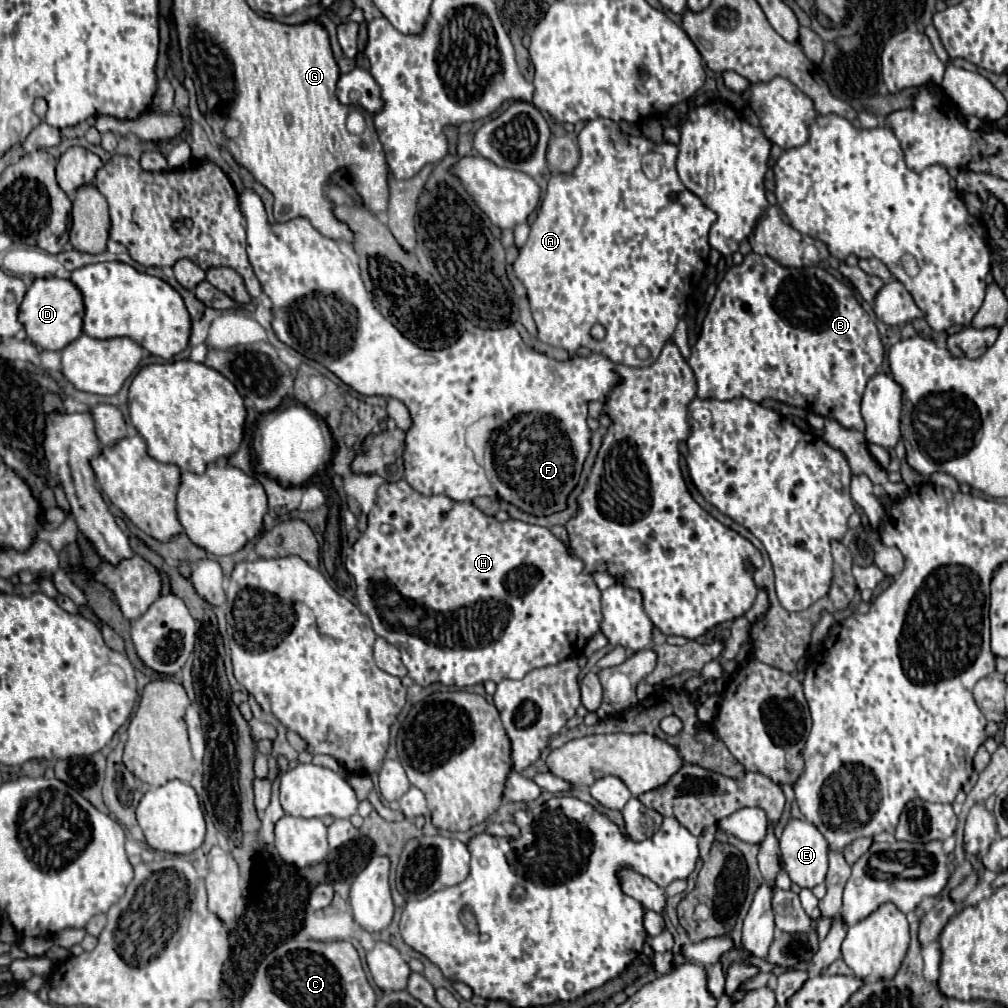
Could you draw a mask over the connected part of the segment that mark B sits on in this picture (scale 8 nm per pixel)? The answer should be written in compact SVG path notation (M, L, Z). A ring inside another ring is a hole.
M750 252L748 256L744 256L744 262L740 266L732 266L726 276L722 278L722 282L718 284L718 292L708 308L708 314L704 318L702 324L702 334L698 338L698 342L692 348L692 356L688 360L690 368L694 370L696 382L698 382L698 398L716 398L716 400L734 400L734 398L748 398L752 402L762 402L766 398L790 404L790 406L798 406L804 408L808 412L820 414L824 418L834 418L838 420L844 428L854 428L854 430L864 430L864 420L860 414L860 400L866 388L866 382L878 374L882 370L882 360L884 360L884 348L878 336L878 328L872 322L872 318L864 312L864 308L858 304L858 300L854 298L854 292L842 284L840 280L836 280L830 272L826 272L820 266L806 266L806 268L786 268L782 264L778 264L776 260L768 258L768 256L760 256Z

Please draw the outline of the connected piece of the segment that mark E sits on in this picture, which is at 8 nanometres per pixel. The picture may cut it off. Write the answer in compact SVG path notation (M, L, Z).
M790 820L780 838L784 870L800 888L814 888L828 872L828 842L820 830L802 820Z

